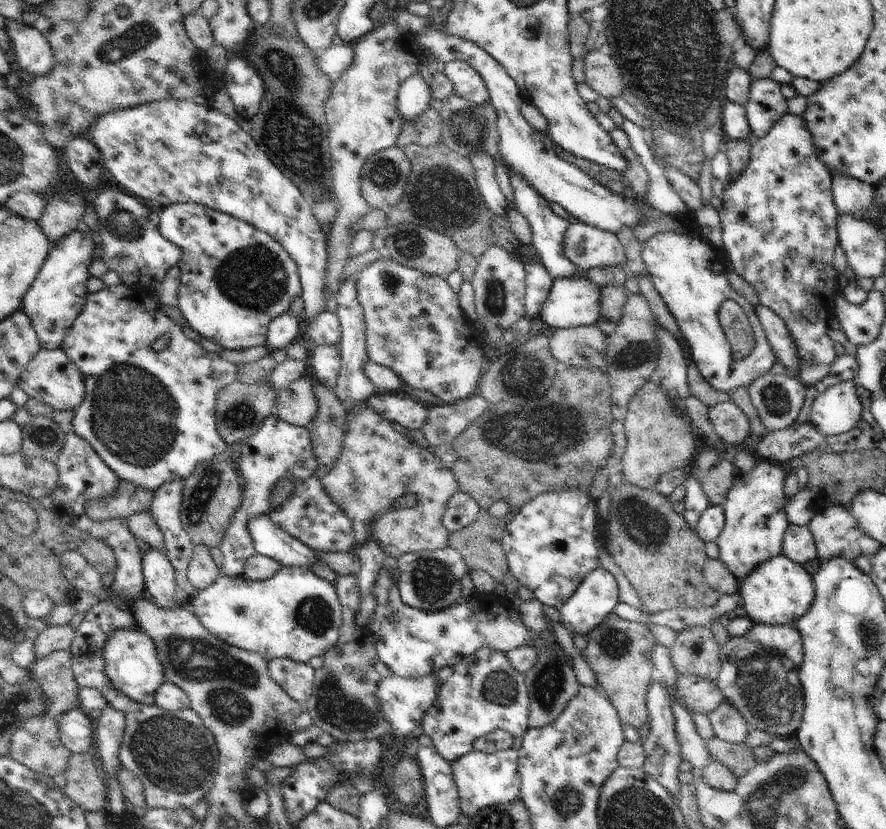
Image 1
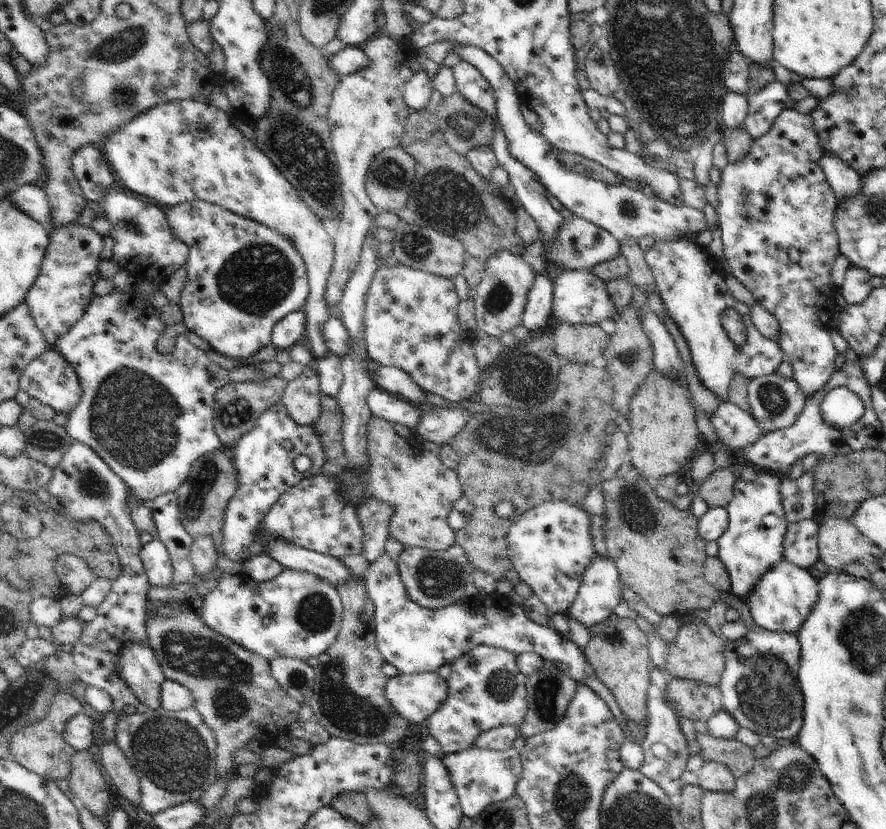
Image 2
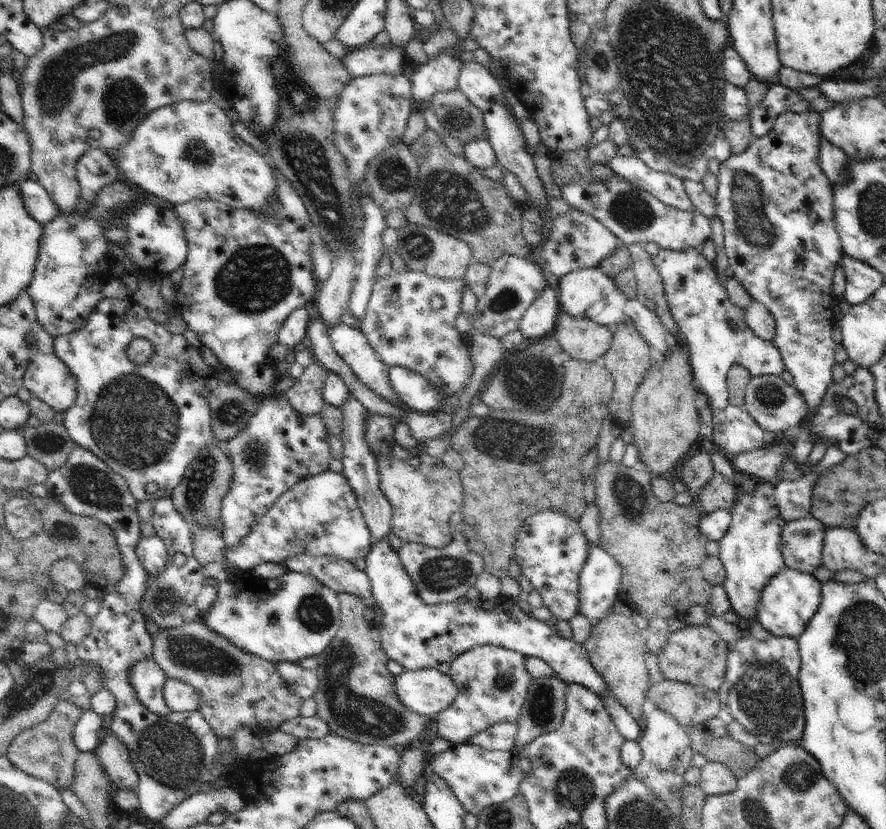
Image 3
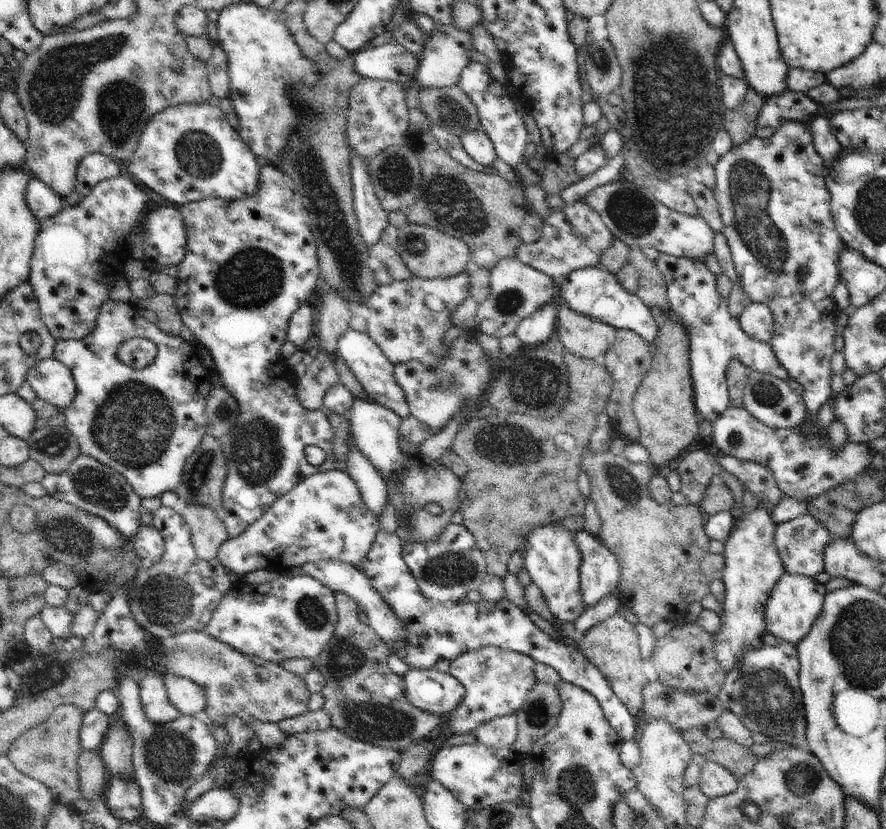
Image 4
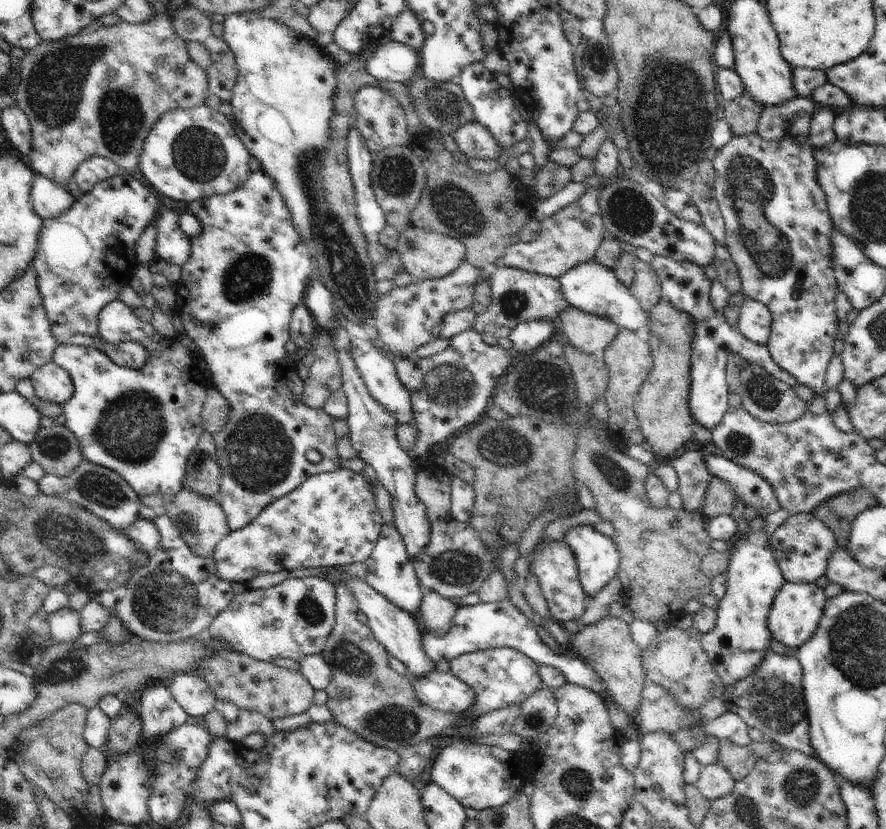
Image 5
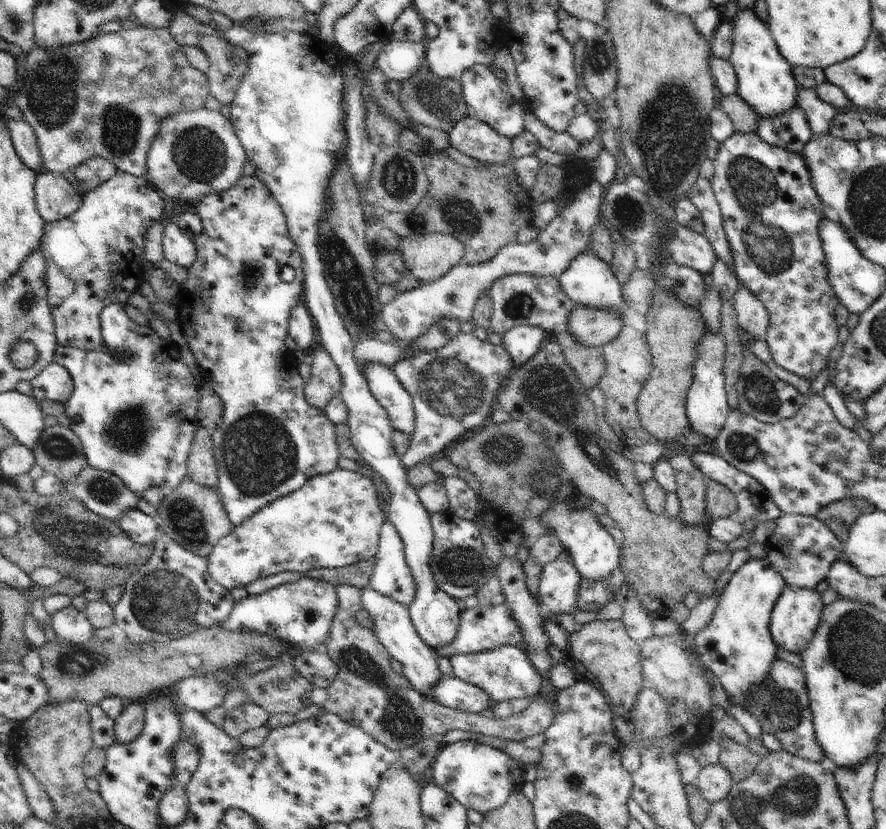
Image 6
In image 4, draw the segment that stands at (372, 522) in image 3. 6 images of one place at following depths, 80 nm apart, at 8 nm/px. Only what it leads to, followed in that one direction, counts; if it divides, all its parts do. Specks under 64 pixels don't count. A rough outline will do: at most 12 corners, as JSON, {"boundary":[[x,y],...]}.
{"boundary":[[349,441],[346,472],[379,518],[388,501],[381,472]]}

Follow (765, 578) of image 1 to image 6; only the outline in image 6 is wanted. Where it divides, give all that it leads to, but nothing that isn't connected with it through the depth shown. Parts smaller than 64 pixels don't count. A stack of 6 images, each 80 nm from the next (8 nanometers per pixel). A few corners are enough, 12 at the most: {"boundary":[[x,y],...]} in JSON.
{"boundary":[[786,587],[771,612],[778,647],[801,654],[822,616],[816,589]]}

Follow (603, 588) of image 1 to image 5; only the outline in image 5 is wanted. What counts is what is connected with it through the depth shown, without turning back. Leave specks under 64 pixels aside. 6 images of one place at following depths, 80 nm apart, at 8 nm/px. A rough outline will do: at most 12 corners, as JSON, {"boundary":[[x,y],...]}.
{"boundary":[[594,525],[563,540],[574,553],[584,592],[595,598],[617,576],[621,554]]}

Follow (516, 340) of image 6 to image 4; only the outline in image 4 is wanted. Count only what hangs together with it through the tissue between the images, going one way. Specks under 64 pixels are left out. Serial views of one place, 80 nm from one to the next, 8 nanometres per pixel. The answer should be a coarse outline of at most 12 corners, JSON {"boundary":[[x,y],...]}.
{"boundary":[[556,301],[524,317],[513,332],[522,346],[548,341]]}

